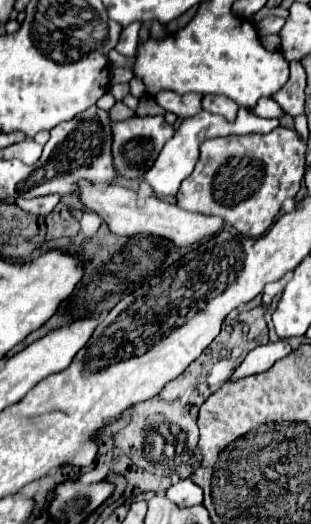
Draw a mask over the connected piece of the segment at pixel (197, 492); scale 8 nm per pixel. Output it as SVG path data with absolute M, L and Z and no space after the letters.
M179 480L167 490L167 498L181 508L189 508L203 502L203 490L193 480Z

